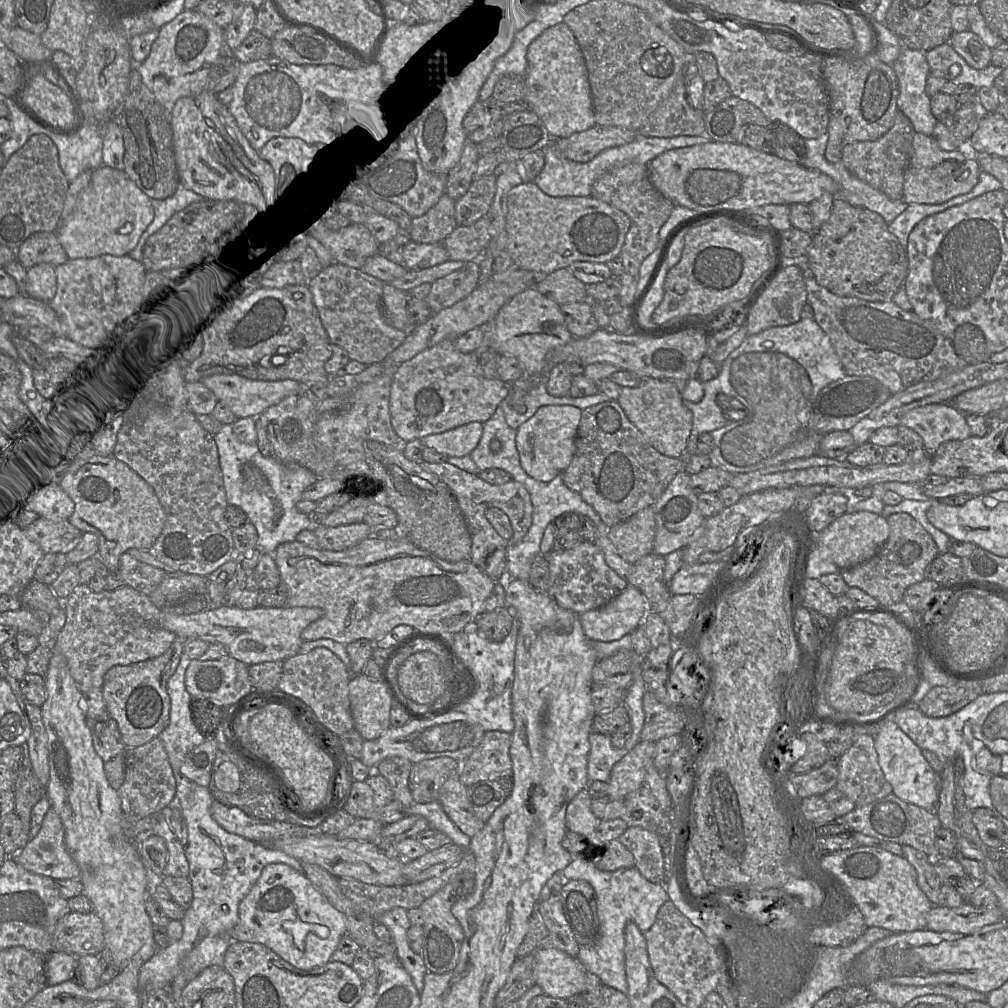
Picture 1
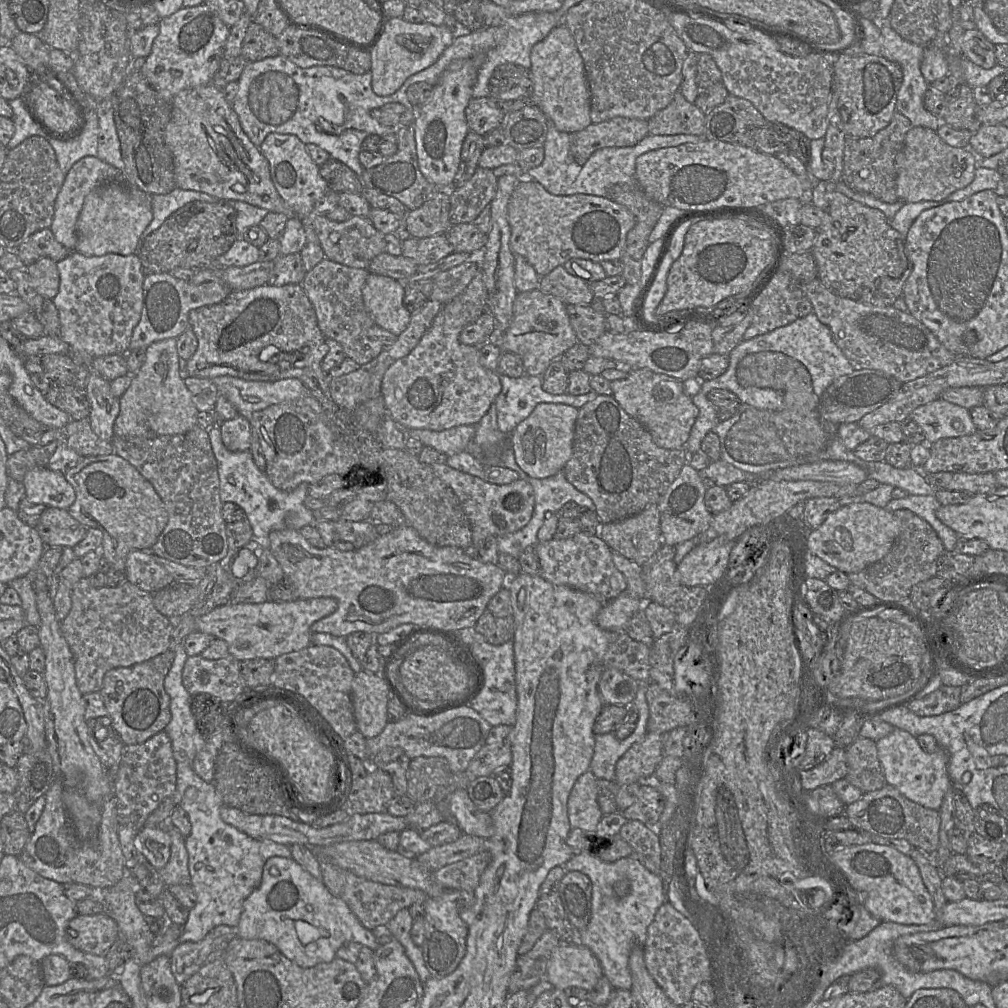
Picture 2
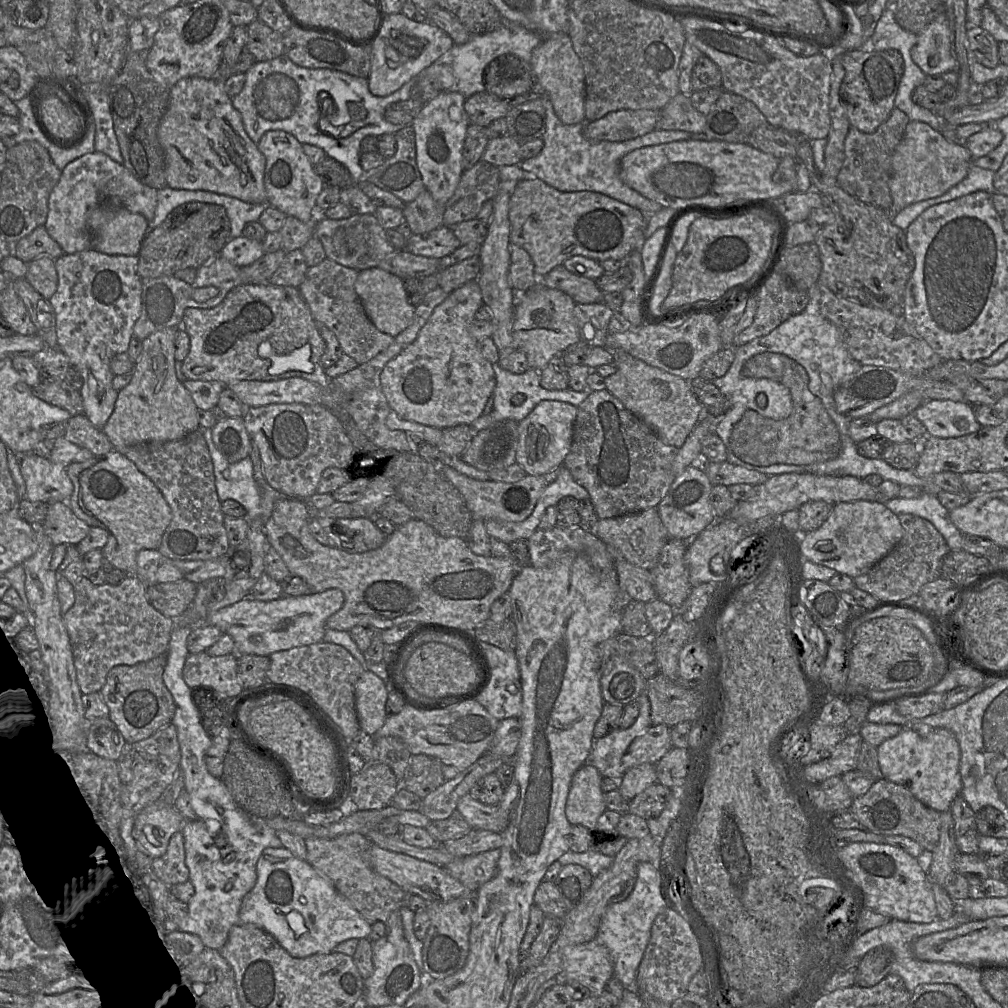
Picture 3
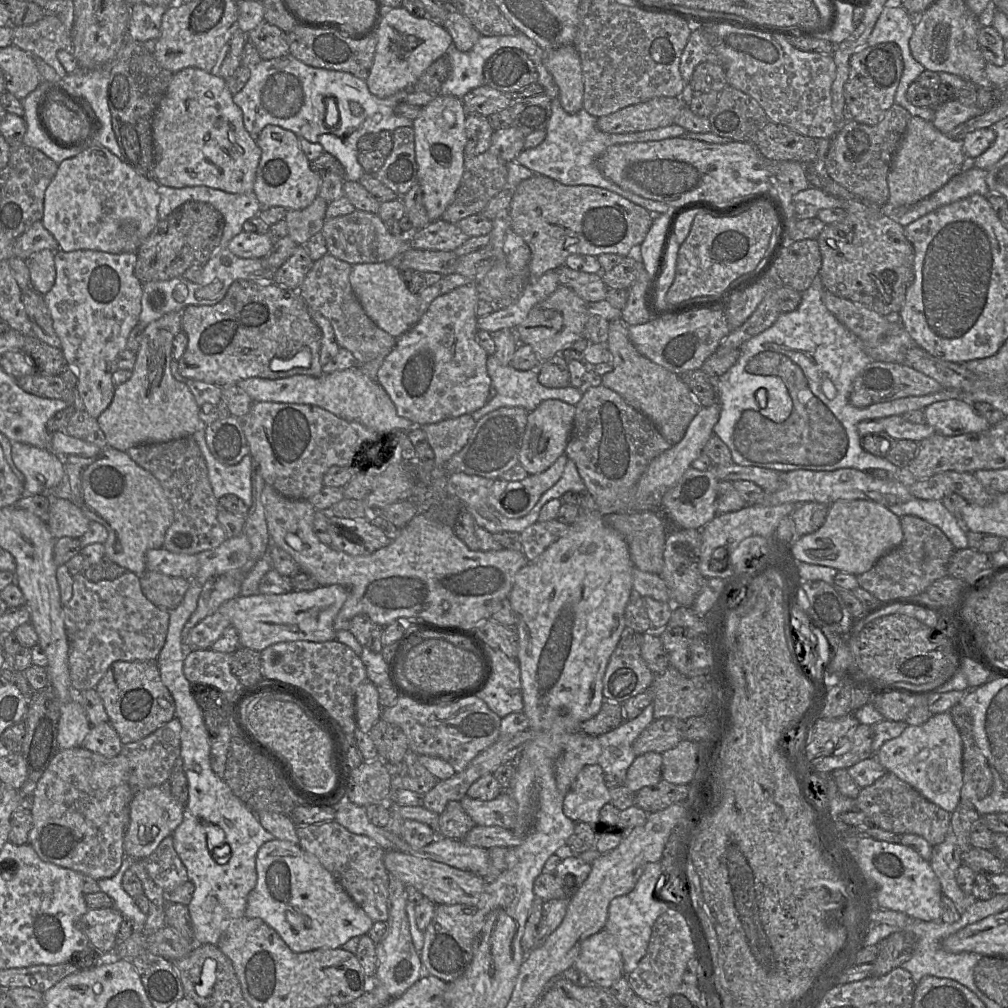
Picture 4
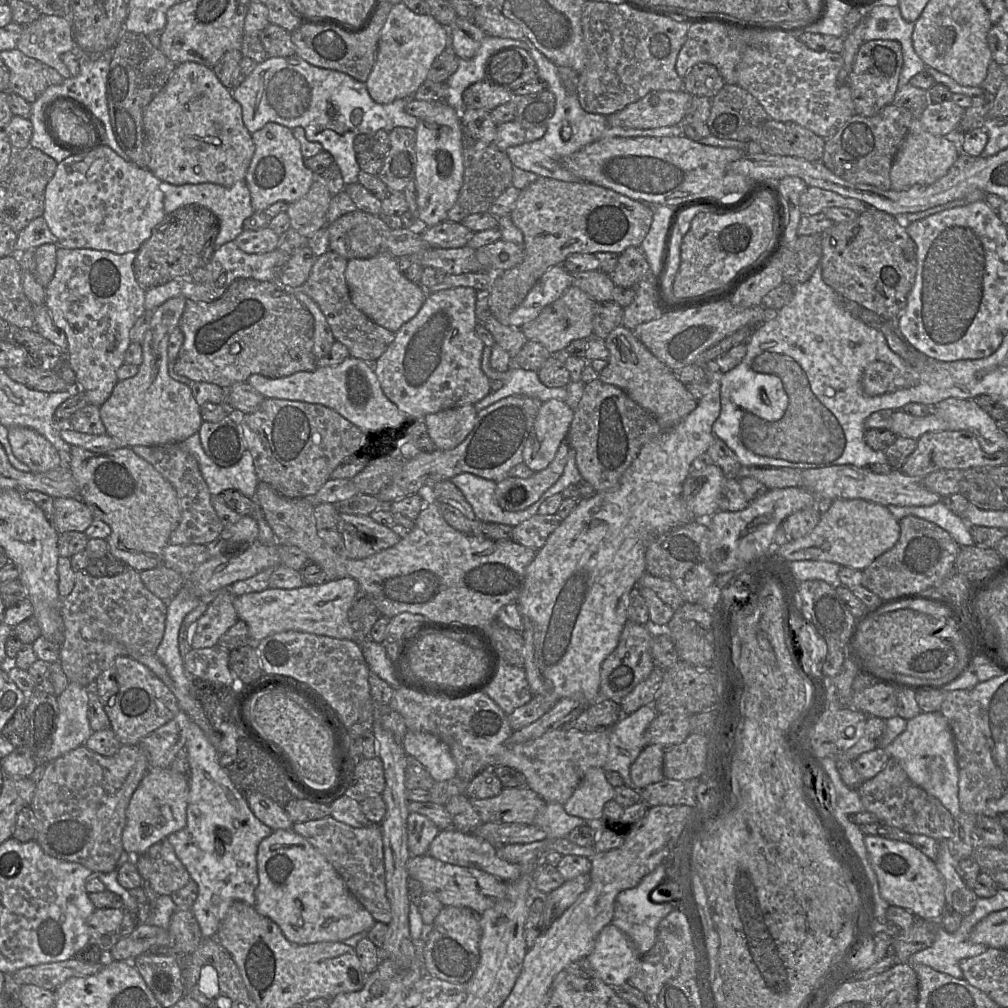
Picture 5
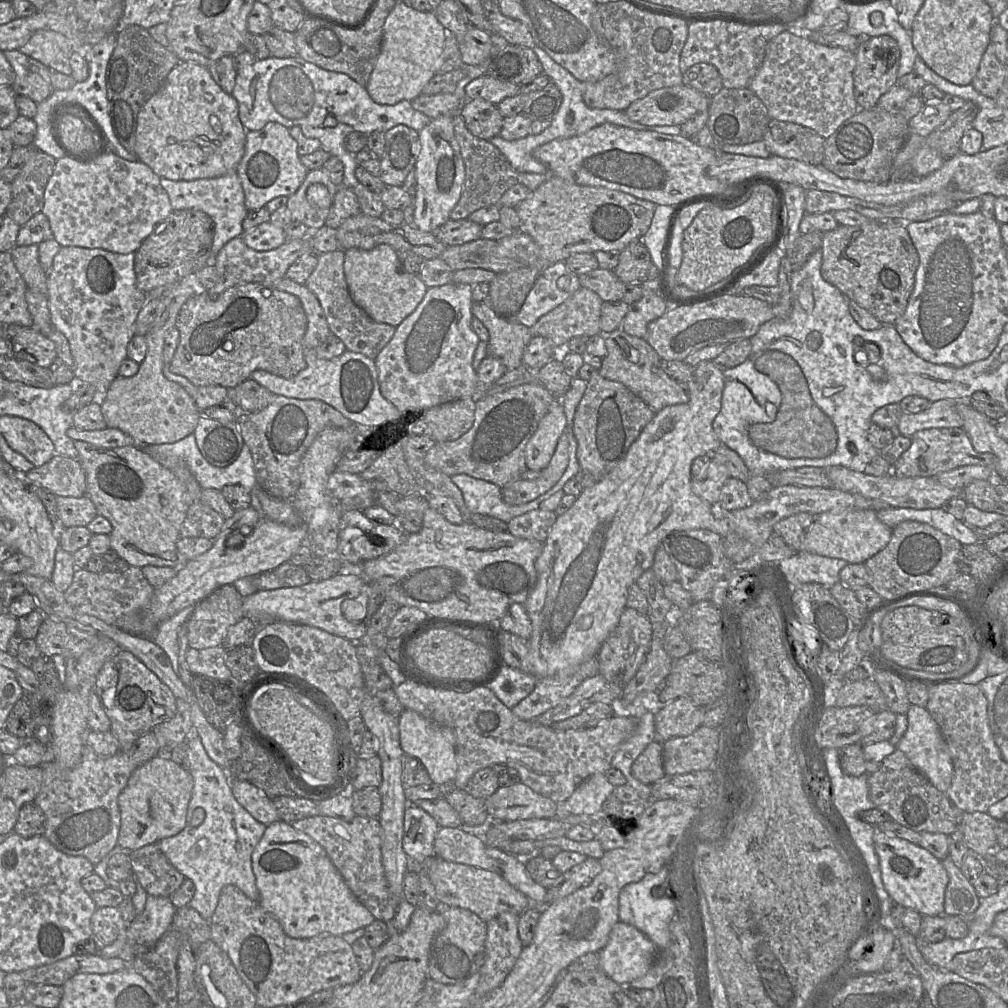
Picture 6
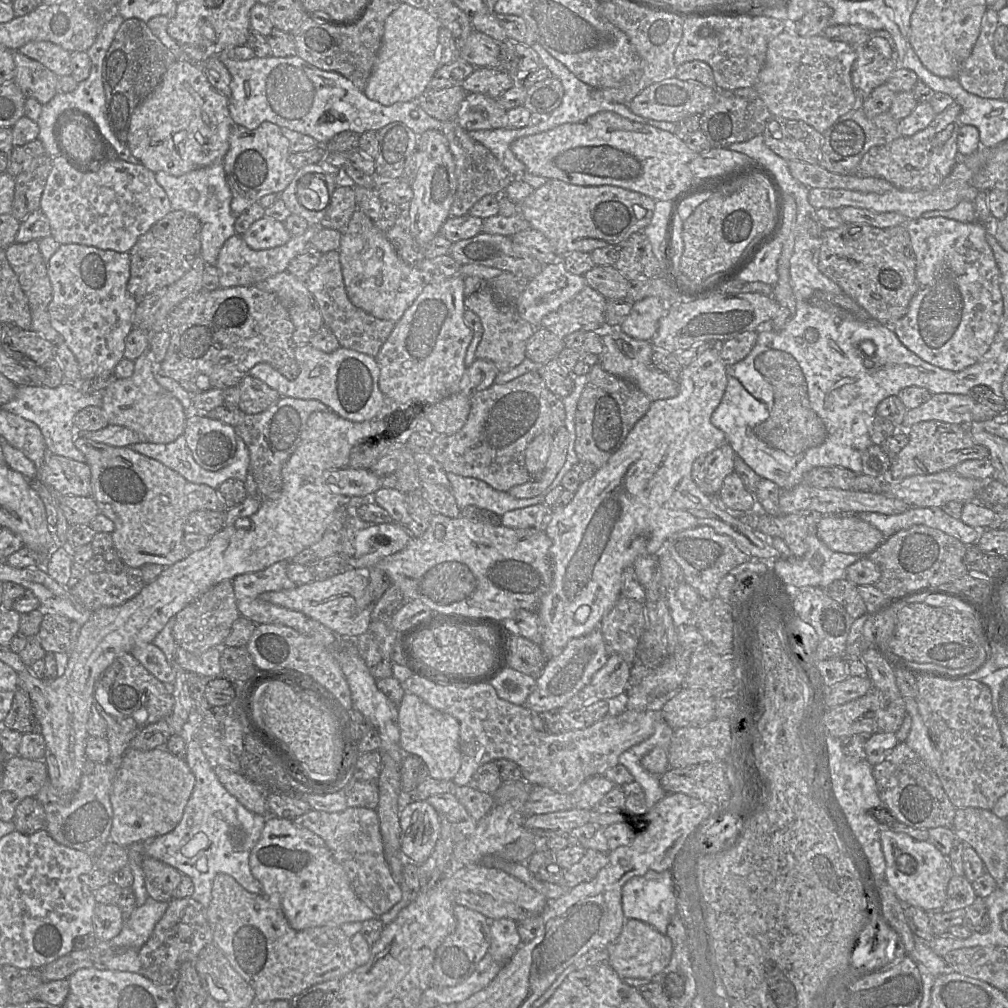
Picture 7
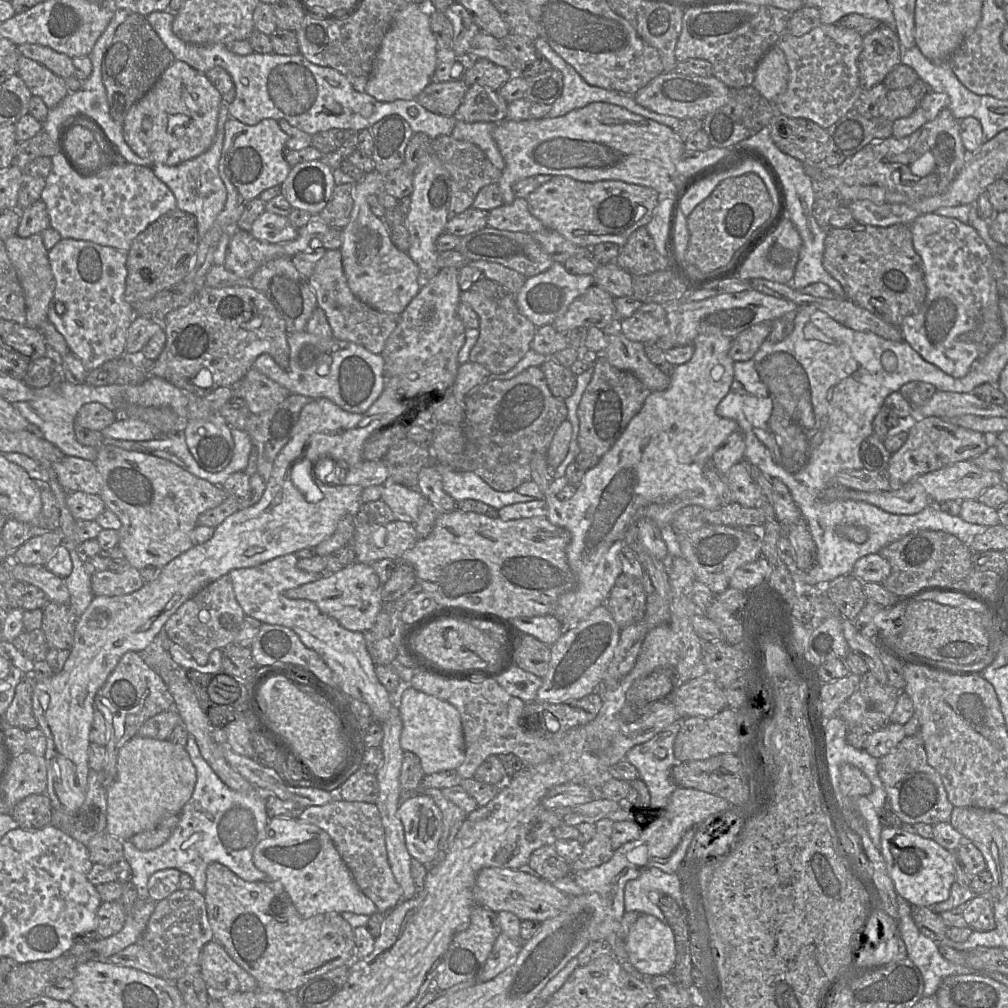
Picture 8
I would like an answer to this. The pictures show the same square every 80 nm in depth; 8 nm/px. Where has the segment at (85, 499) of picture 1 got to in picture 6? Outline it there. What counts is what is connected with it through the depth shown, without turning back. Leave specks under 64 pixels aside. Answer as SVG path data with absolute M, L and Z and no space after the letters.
M74 441L78 460L86 474L86 494L94 503L97 515L104 516L112 525L111 549L130 566L147 565L180 568L187 562L178 551L181 526L186 518L191 498L184 484L167 468L158 463L142 447L129 445L117 448L99 448L84 441Z

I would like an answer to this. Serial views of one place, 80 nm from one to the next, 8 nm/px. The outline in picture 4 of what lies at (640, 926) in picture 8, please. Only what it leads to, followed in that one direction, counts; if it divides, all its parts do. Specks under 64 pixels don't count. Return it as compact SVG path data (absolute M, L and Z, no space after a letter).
M605 929L582 942L573 966L584 973L593 985L603 989L610 988L625 976L616 938Z

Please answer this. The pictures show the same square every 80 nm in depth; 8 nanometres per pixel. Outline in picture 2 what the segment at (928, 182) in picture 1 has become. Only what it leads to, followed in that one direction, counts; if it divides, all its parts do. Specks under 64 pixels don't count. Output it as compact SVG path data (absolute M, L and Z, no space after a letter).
M913 126L907 132L903 148L895 160L898 199L906 203L940 201L966 187L975 177L976 160L973 151L971 146L950 146L928 127Z

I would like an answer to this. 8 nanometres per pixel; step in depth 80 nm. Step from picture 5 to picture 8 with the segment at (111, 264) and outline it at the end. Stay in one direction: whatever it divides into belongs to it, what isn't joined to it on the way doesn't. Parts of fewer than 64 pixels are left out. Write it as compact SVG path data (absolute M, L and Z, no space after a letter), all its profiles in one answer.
M62 238L48 251L48 260L55 278L54 295L47 313L48 321L64 337L70 352L81 360L88 372L125 355L127 332L135 316L134 308L124 298L127 259L126 250L73 238Z

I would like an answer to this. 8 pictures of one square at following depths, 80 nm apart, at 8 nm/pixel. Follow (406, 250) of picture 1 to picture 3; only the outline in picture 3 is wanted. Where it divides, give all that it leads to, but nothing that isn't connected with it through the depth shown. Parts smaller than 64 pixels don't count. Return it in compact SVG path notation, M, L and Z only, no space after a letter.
M442 225L425 234L412 234L407 239L405 249L416 255L443 258L460 246L452 228Z

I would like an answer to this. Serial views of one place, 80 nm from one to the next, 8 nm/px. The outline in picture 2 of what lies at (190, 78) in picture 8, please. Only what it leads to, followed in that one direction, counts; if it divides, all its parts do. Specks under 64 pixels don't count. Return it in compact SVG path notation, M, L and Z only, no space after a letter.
M208 84L182 90L172 99L165 142L173 158L176 187L203 192L219 201L243 201L285 214L288 219L296 218L273 184L268 160L243 132L222 89Z

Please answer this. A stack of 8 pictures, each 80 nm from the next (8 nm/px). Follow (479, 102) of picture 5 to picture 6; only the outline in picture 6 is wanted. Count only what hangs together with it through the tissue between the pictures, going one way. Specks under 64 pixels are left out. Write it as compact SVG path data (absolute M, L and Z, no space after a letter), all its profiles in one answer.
M486 74L472 80L465 88L466 99L482 98L494 105L499 104L507 97L519 94L517 84L502 82Z

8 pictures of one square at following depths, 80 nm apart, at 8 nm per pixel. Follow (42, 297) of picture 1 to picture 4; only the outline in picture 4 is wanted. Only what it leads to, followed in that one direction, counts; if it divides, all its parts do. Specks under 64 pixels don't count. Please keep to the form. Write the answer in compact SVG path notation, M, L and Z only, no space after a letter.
M42 249L31 254L25 262L30 271L32 288L41 295L49 292L56 278L55 252Z

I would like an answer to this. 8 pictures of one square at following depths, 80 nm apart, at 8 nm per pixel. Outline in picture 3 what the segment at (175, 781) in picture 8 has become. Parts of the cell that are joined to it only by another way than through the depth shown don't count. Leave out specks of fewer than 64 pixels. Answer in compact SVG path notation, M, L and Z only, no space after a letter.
M159 800L139 813L134 824L134 838L139 851L149 859L163 856L172 836L181 831L184 818L174 805Z

